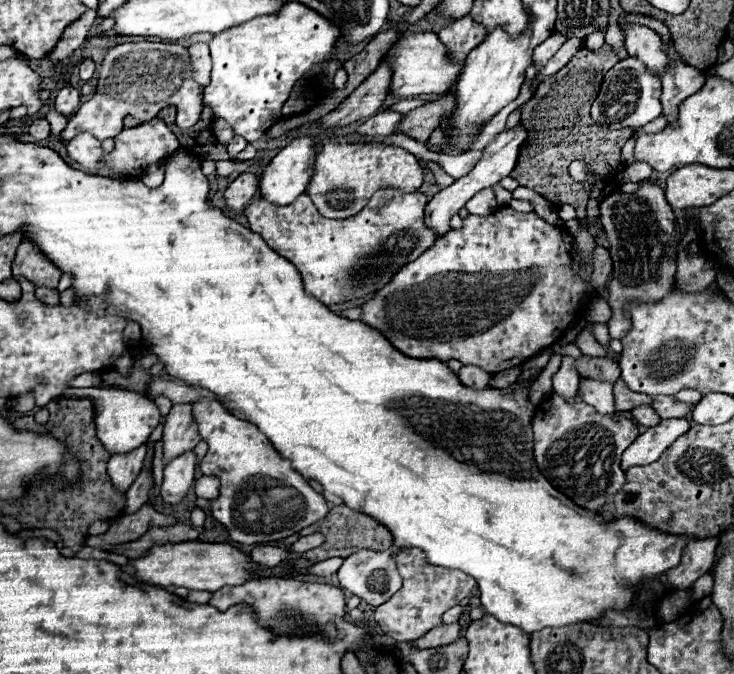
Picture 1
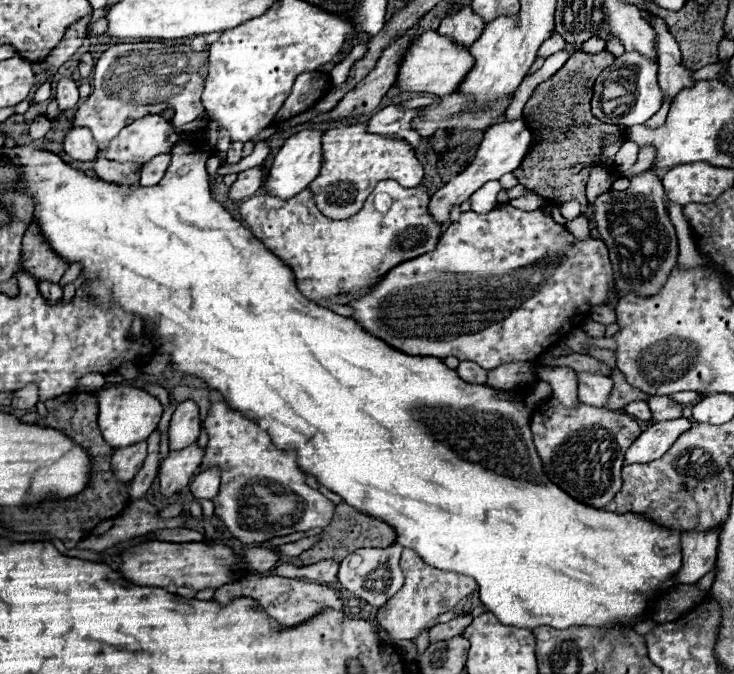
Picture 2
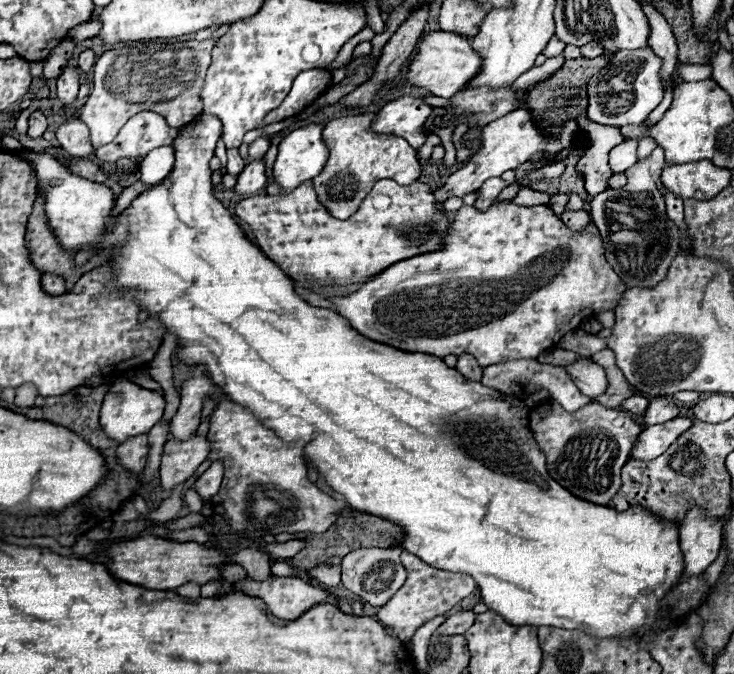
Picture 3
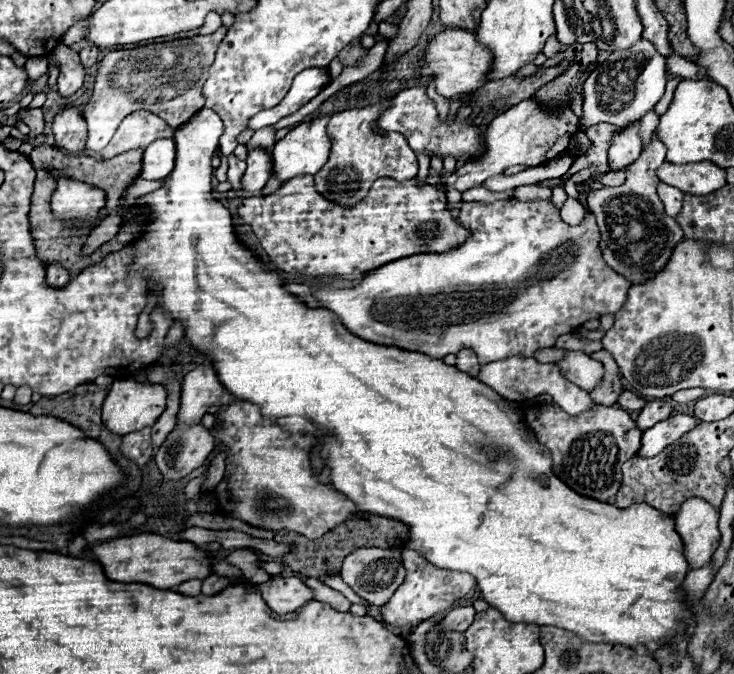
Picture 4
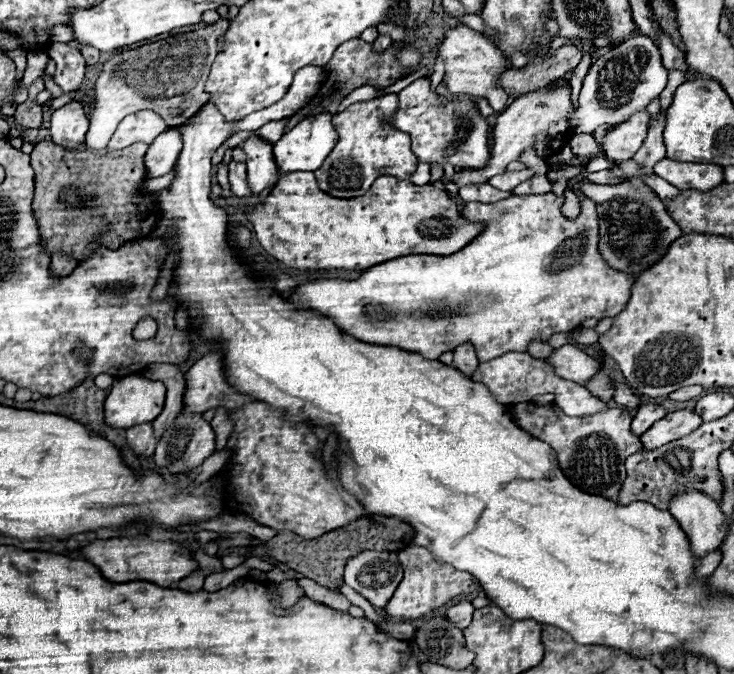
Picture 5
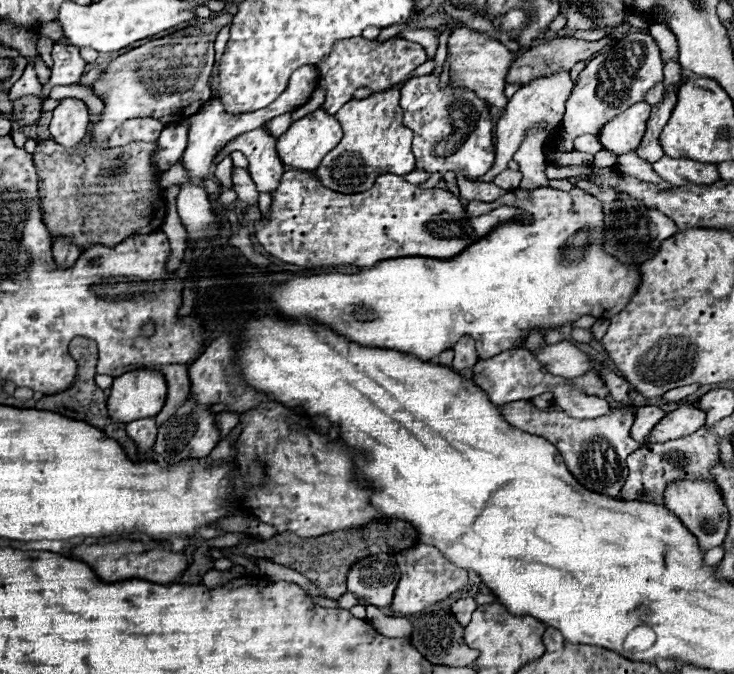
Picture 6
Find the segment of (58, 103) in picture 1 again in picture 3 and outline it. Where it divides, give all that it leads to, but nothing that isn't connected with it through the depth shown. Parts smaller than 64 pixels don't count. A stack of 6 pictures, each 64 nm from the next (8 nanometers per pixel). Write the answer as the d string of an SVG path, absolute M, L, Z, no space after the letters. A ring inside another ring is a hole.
M66 66L64 72L58 76L58 86L56 86L56 96L64 104L72 104L76 100L80 88L80 70L76 66Z

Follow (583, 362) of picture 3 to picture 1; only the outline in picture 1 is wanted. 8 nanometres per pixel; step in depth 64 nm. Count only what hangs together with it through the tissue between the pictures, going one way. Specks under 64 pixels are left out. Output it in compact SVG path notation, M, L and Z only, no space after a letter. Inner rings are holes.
M582 378L580 380L580 396L586 404L594 406L600 414L614 414L614 396L612 396L610 382Z

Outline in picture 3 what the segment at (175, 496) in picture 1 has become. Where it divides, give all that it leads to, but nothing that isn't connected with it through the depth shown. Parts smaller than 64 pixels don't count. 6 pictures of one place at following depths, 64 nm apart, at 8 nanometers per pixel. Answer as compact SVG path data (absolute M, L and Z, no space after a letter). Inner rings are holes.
M192 434L186 440L170 438L164 444L164 452L160 458L162 488L172 490L174 484L188 480L196 472L196 468L206 460L208 452L210 444L200 434Z

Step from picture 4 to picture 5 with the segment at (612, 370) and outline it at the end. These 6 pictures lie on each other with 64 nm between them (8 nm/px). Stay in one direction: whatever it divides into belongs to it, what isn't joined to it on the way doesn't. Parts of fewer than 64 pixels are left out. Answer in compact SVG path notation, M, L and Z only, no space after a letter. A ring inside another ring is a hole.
M604 366L596 376L592 376L584 388L588 388L592 392L592 396L600 398L602 402L608 402L612 400L614 396L614 388L612 388L612 382L610 382L610 366Z

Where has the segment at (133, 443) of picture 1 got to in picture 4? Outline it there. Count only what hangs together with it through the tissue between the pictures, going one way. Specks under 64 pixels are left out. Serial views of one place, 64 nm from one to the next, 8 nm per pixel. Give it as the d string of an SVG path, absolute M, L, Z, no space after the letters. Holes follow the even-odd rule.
M134 378L116 380L110 386L110 392L104 400L102 422L114 434L128 434L128 432L152 426L156 418L164 412L164 408L166 408L166 388L162 384L142 384L142 382L136 382Z

